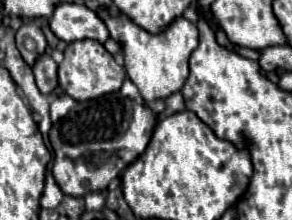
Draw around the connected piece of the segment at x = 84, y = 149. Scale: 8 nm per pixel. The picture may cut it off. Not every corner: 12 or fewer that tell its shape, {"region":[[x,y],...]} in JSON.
{"region":[[118,93],[48,135],[70,197],[104,191],[146,149],[156,115]]}

